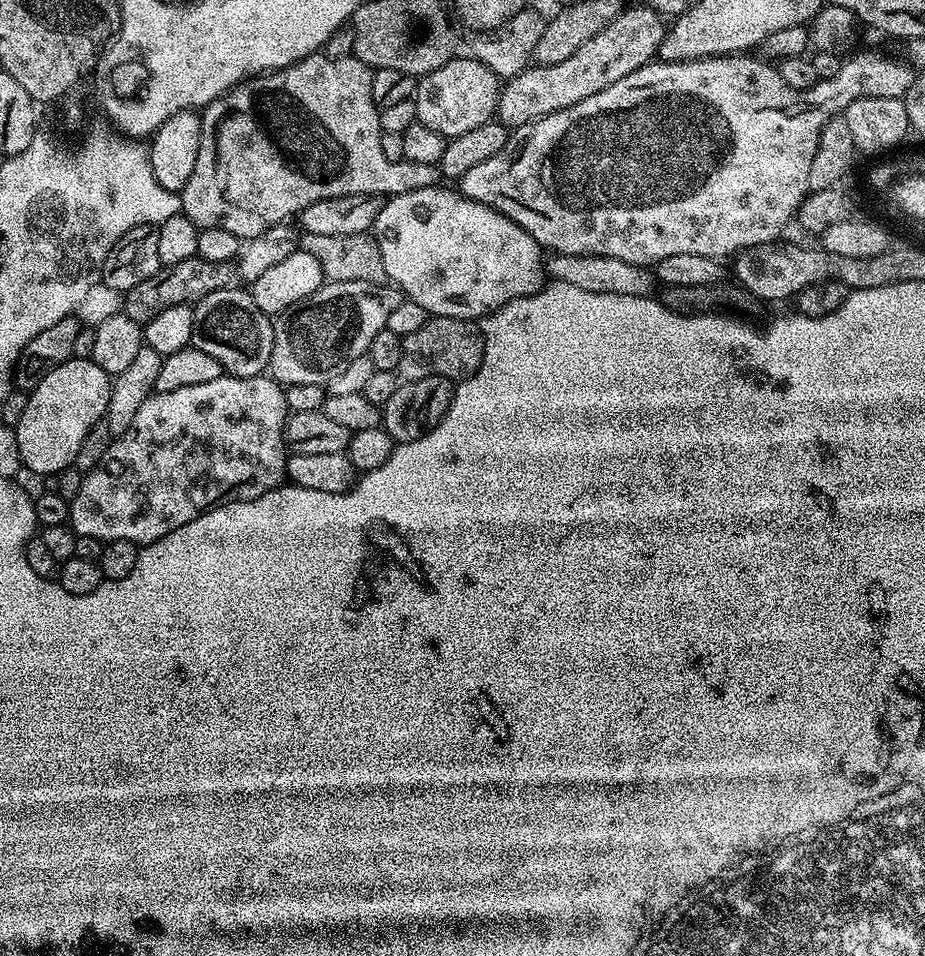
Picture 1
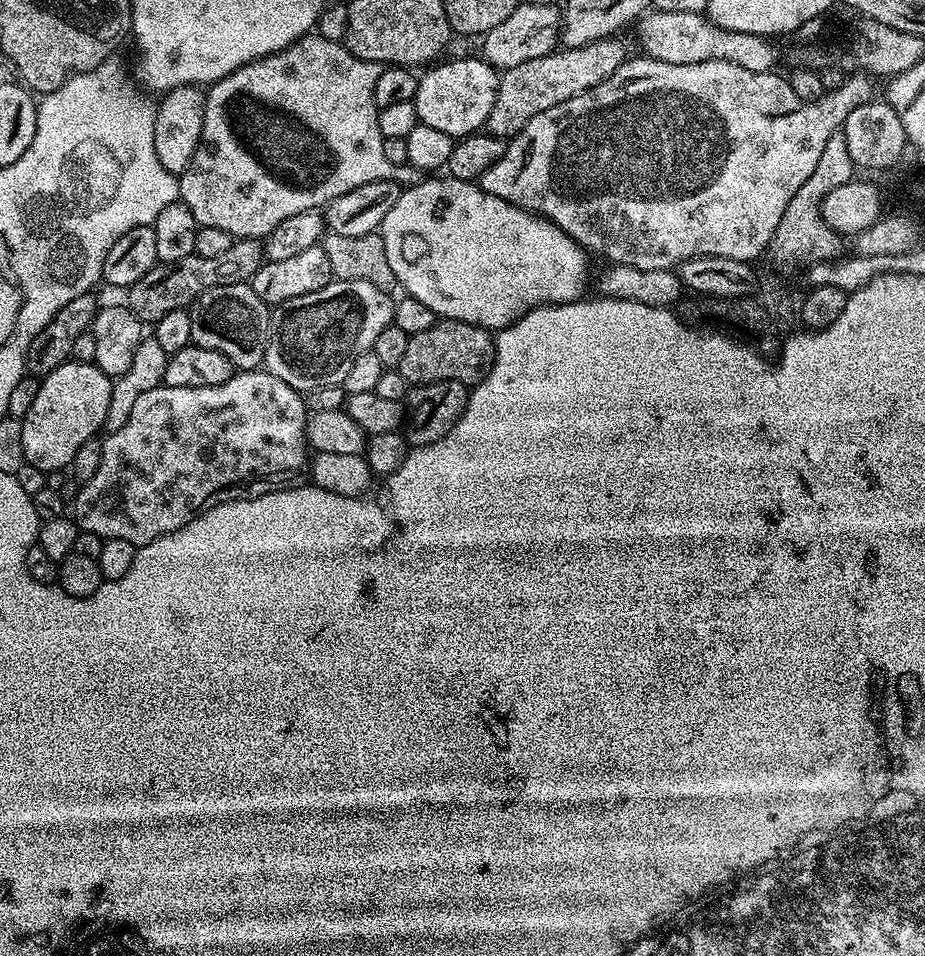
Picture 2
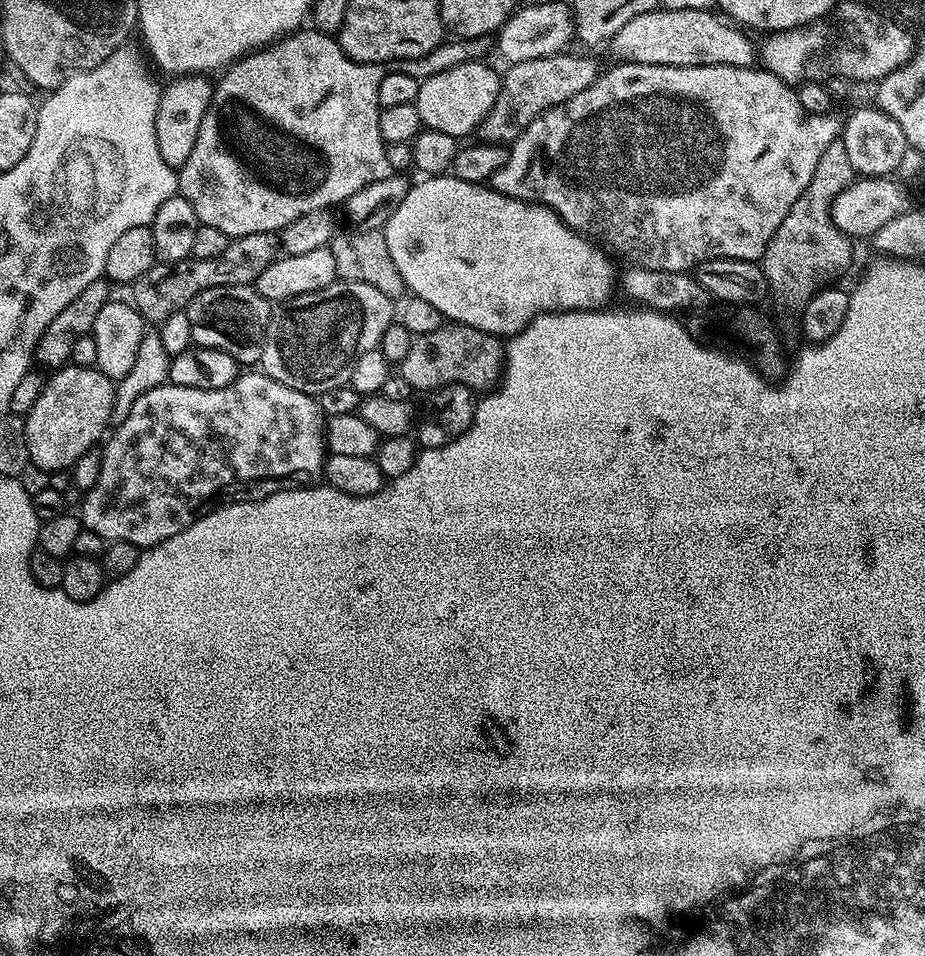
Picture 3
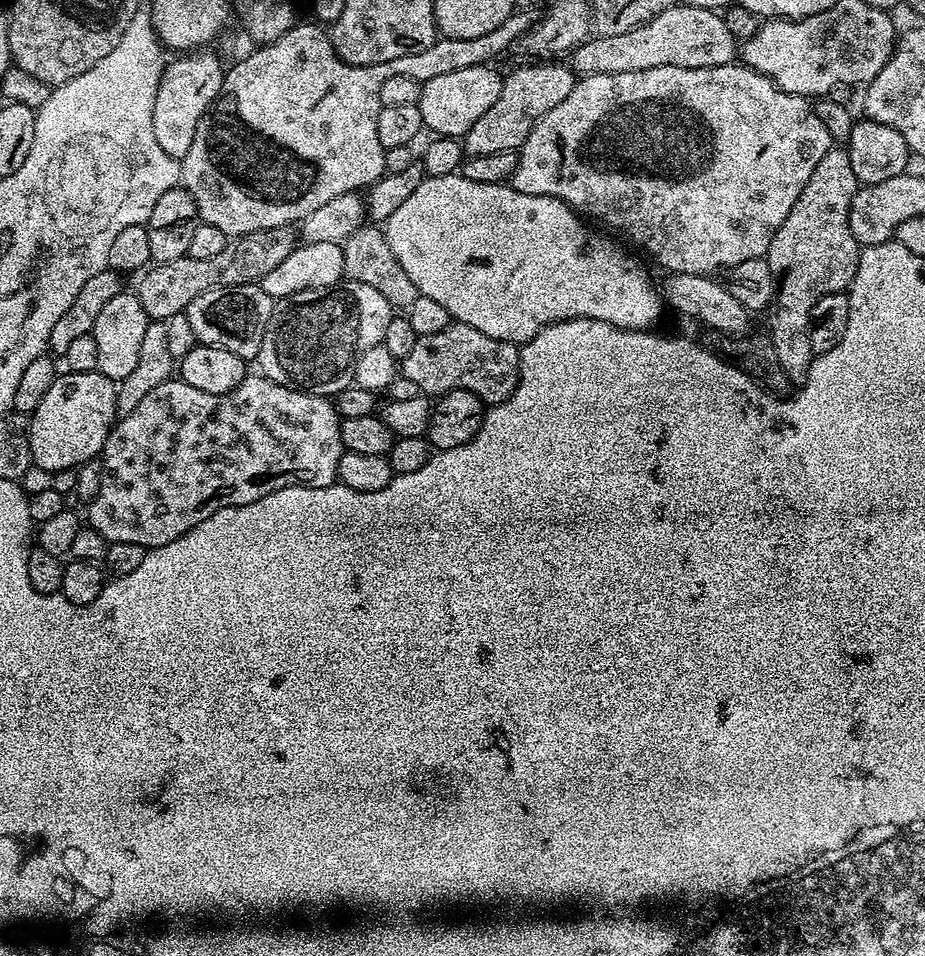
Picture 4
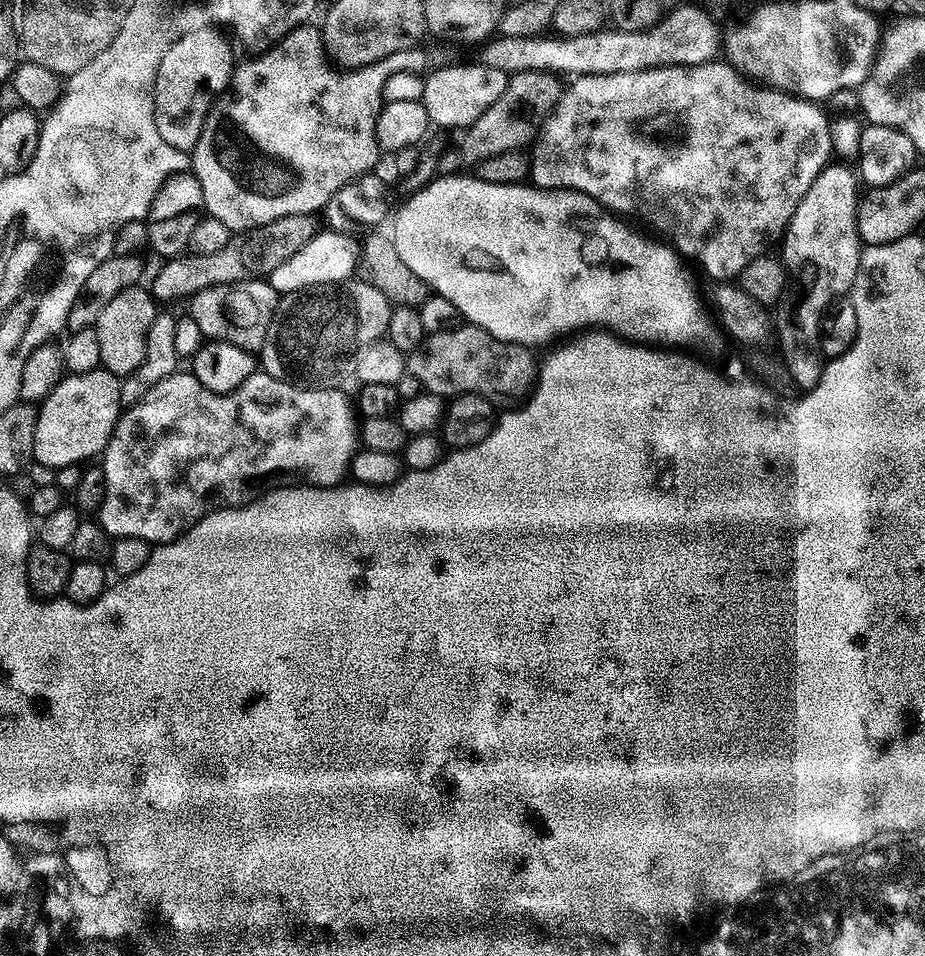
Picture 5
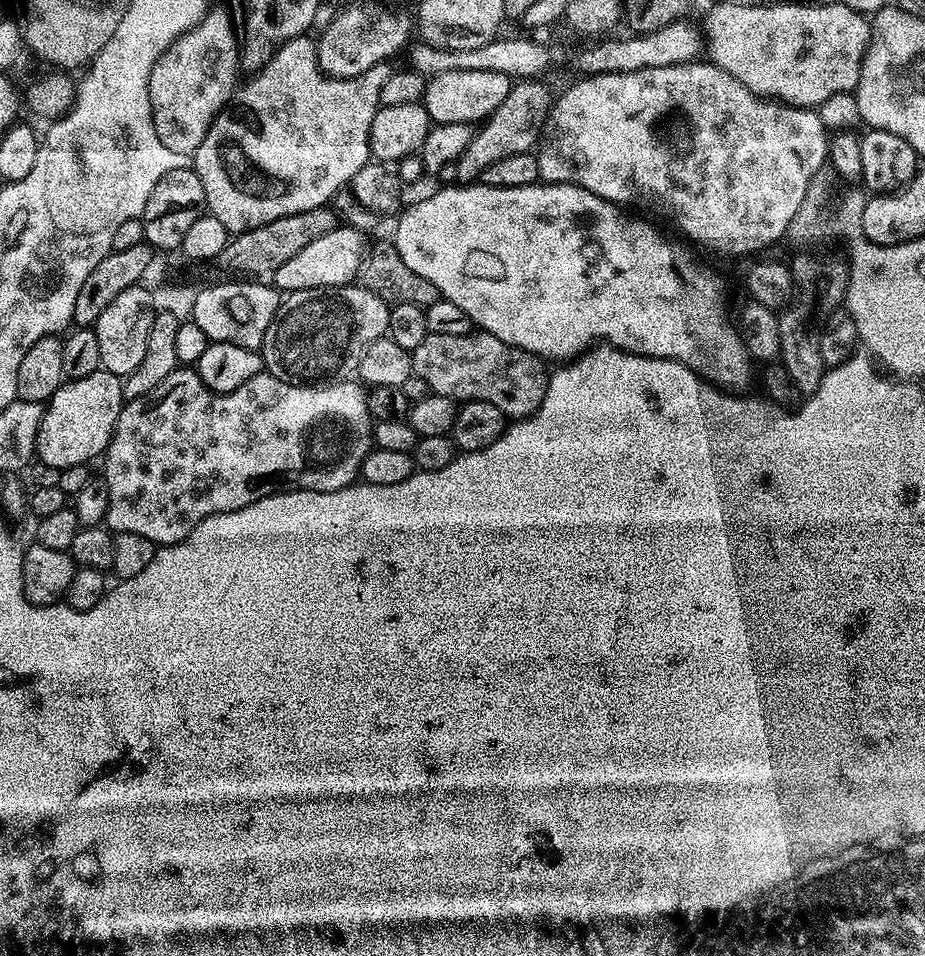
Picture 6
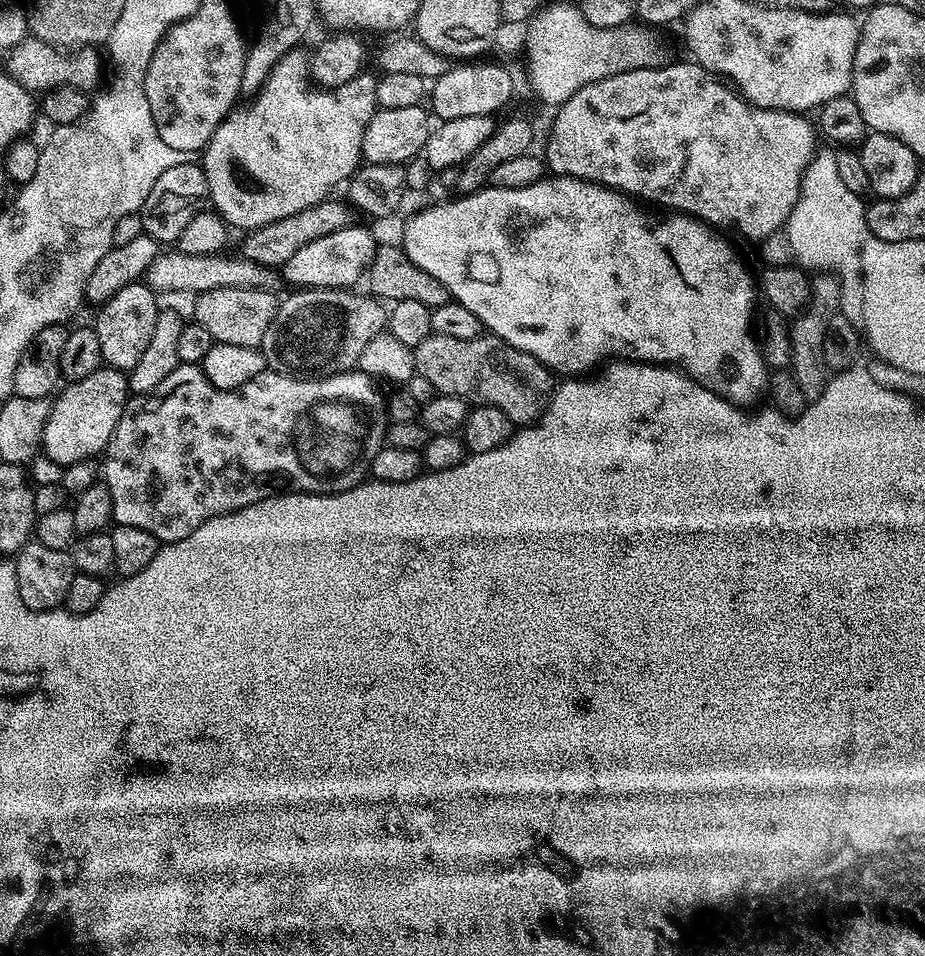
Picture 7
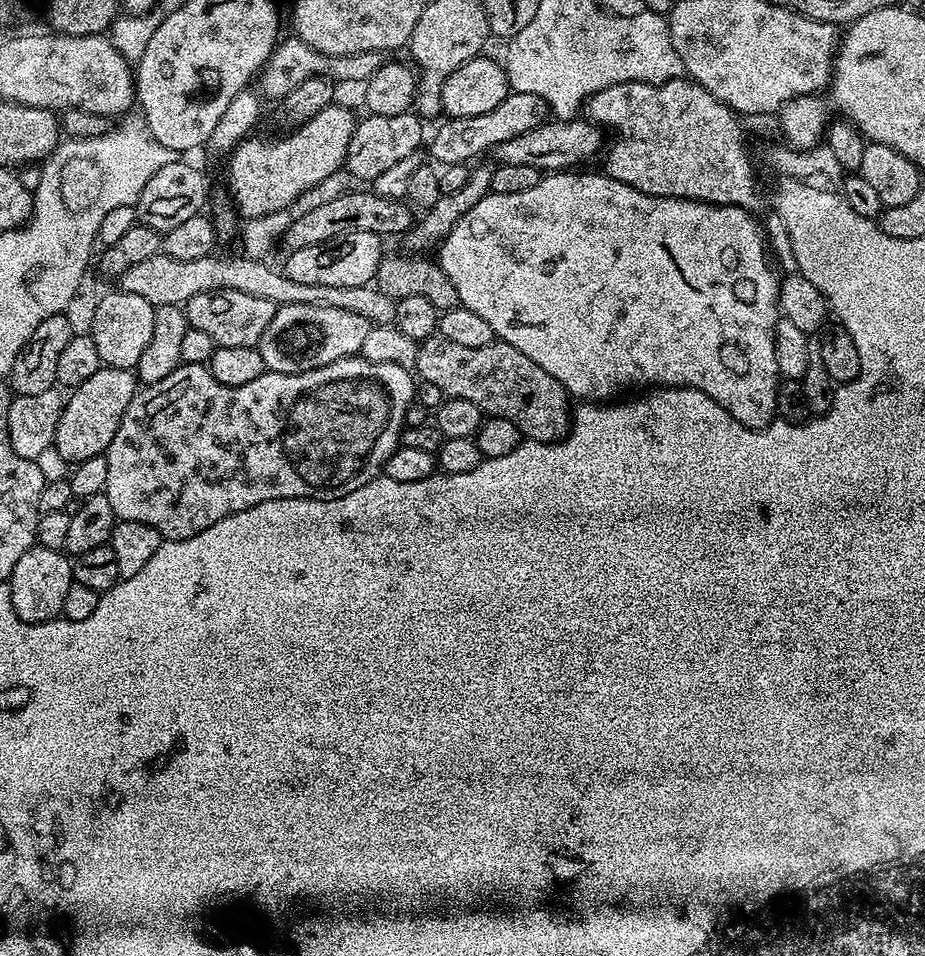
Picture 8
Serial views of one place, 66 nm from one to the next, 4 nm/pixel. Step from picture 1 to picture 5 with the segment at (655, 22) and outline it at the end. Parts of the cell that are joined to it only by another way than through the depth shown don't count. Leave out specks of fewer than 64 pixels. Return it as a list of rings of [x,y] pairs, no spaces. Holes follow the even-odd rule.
[[[522,72],[509,75],[506,90],[502,90],[498,102],[475,120],[463,133],[464,141],[458,145],[465,165],[475,166],[494,154],[506,154],[510,150],[524,150],[535,141],[545,118],[552,113],[552,107],[560,100],[562,84],[553,73]]]

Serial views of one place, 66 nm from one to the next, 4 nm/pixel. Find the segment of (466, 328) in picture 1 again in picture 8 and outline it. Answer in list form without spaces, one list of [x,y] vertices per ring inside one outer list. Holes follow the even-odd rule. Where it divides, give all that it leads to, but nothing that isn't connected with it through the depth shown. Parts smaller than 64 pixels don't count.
[[[433,334],[419,345],[414,372],[421,381],[438,386],[438,390],[442,390],[445,397],[466,398],[466,402],[474,402],[474,406],[481,408],[488,416],[501,416],[514,422],[521,437],[550,444],[561,439],[570,427],[570,408],[568,412],[570,397],[562,382],[546,374],[546,370],[542,370],[542,366],[534,362],[534,358],[526,358],[522,350],[505,344],[499,338],[493,340],[490,346],[471,347],[457,346],[446,337]]]

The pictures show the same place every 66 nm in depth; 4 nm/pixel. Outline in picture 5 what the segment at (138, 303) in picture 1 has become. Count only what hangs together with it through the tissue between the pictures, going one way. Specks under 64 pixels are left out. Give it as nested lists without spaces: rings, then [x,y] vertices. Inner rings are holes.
[[[313,213],[286,214],[286,218],[274,218],[266,226],[251,228],[245,232],[229,235],[226,246],[214,254],[181,254],[165,259],[158,270],[158,278],[150,286],[150,291],[157,301],[180,300],[191,298],[207,288],[217,284],[236,284],[240,280],[263,280],[282,262],[294,258],[310,238],[321,231],[322,224]]]

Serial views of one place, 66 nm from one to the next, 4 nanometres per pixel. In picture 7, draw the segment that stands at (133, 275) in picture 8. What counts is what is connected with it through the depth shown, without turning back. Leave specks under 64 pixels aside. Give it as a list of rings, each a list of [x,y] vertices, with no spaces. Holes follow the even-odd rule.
[[[164,250],[154,262],[150,262],[146,283],[153,292],[192,292],[199,294],[219,288],[241,288],[259,292],[279,293],[282,276],[275,268],[267,268],[258,262],[250,262],[243,254],[182,254],[175,250]]]

